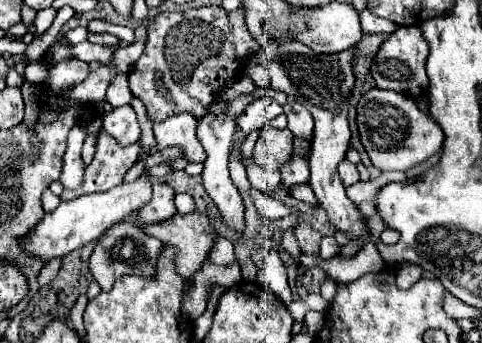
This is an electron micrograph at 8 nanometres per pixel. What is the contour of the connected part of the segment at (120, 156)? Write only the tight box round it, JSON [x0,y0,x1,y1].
[61,130,141,200]

